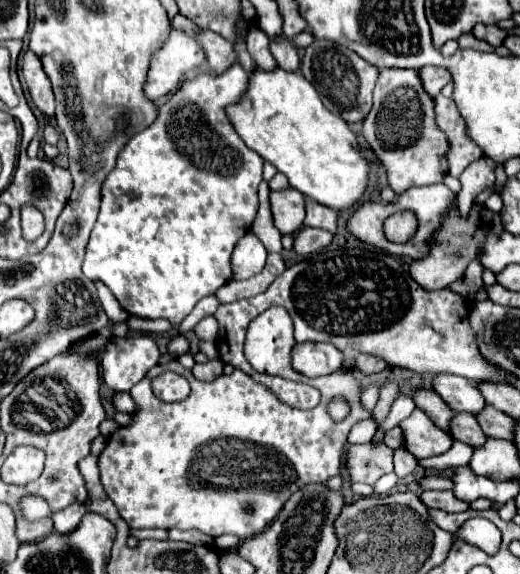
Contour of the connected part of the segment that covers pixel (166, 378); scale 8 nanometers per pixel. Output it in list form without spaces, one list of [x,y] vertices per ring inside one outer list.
[[[162,373],[156,377],[156,397],[164,399],[164,401],[180,401],[184,399],[184,395],[190,393],[190,387],[184,379],[184,389],[176,389],[178,387],[178,377],[174,373]]]

